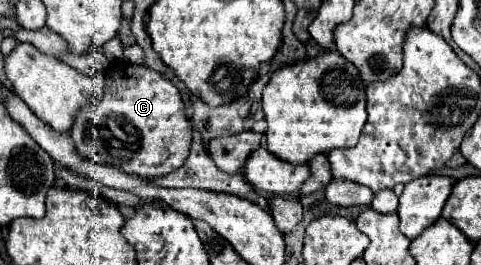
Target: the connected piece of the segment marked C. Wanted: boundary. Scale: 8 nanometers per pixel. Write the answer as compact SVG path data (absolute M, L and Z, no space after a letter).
M124 65L118 71L116 79L112 73L106 75L104 97L96 105L82 107L76 113L68 135L74 143L74 149L78 151L78 155L82 159L98 157L98 159L106 161L108 165L118 167L124 173L132 173L142 179L150 179L150 177L166 175L184 163L188 149L190 149L190 141L192 141L192 127L184 115L182 97L172 81L168 81L162 73L148 69L144 65Z

